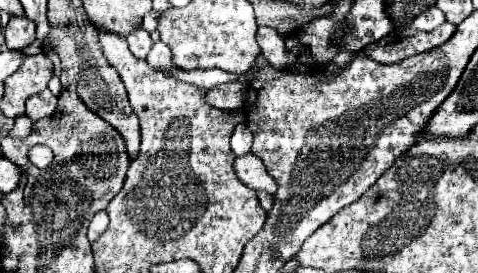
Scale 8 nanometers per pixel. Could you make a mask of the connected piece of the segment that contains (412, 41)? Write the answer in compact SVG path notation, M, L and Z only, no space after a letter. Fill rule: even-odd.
M444 22L432 32L416 32L408 28L396 28L390 32L390 36L384 36L378 40L378 44L370 44L362 48L362 52L372 58L374 62L384 62L384 64L396 64L404 58L410 58L414 54L428 52L446 40L452 38L456 26L450 22Z

